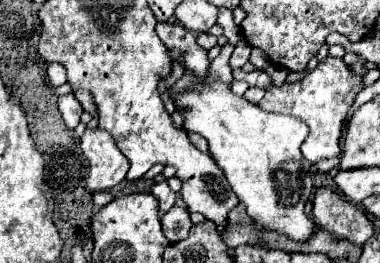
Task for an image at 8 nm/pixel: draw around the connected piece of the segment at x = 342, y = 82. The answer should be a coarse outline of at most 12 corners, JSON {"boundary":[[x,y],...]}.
{"boundary":[[328,57],[266,91],[260,109],[300,117],[310,163],[338,157],[364,75]]}

